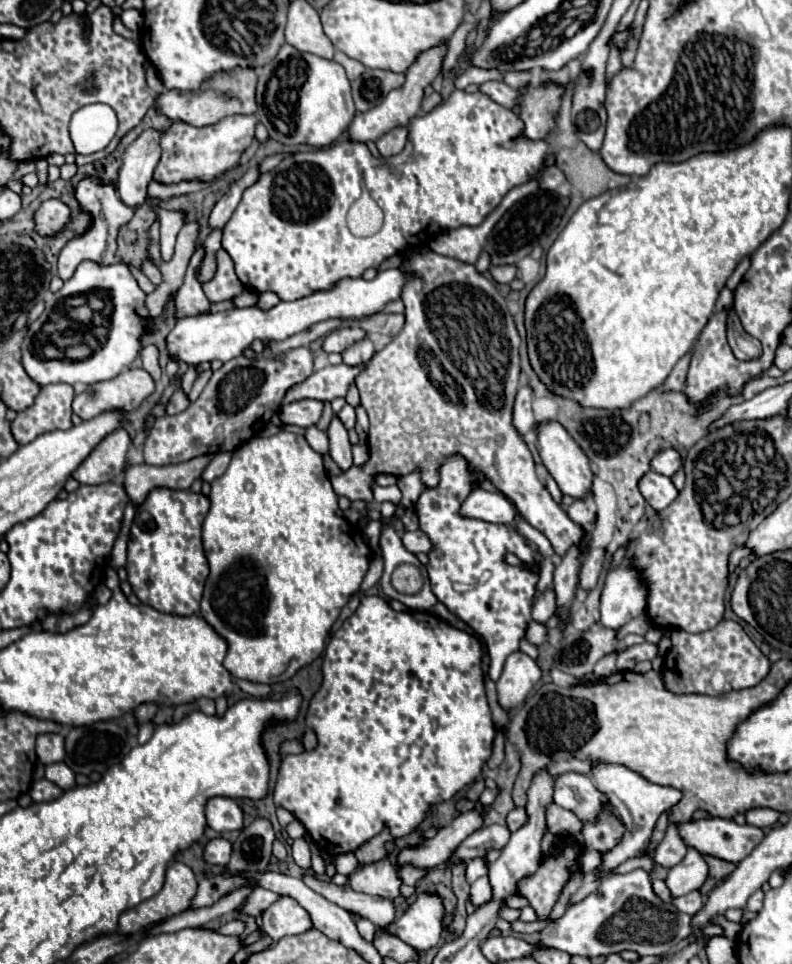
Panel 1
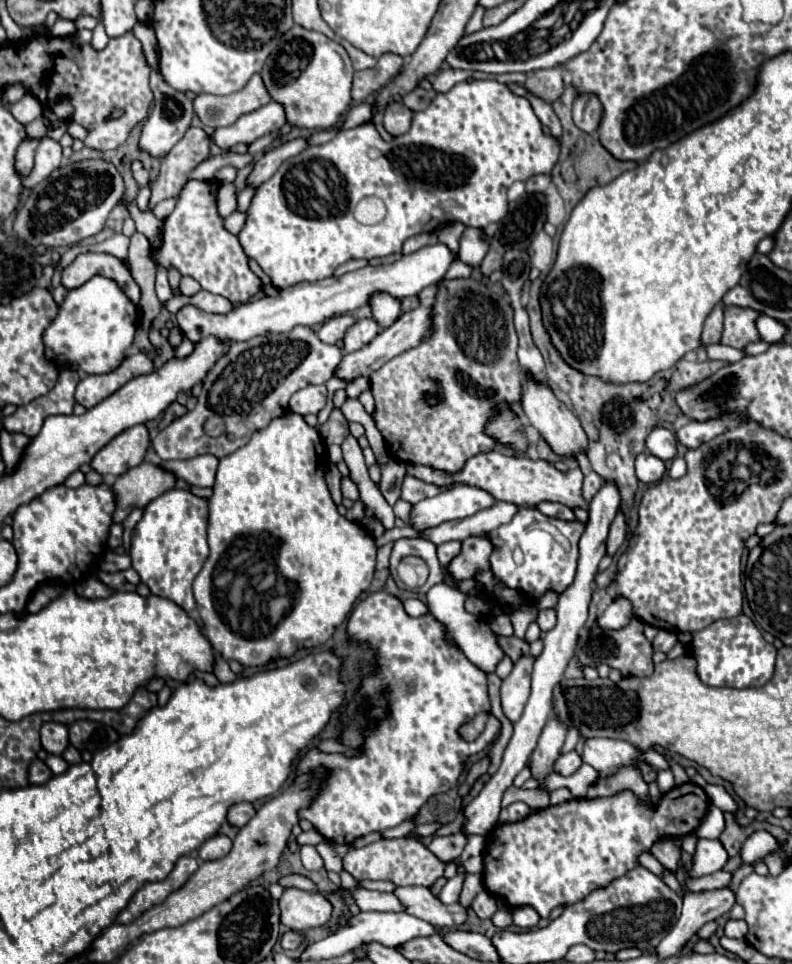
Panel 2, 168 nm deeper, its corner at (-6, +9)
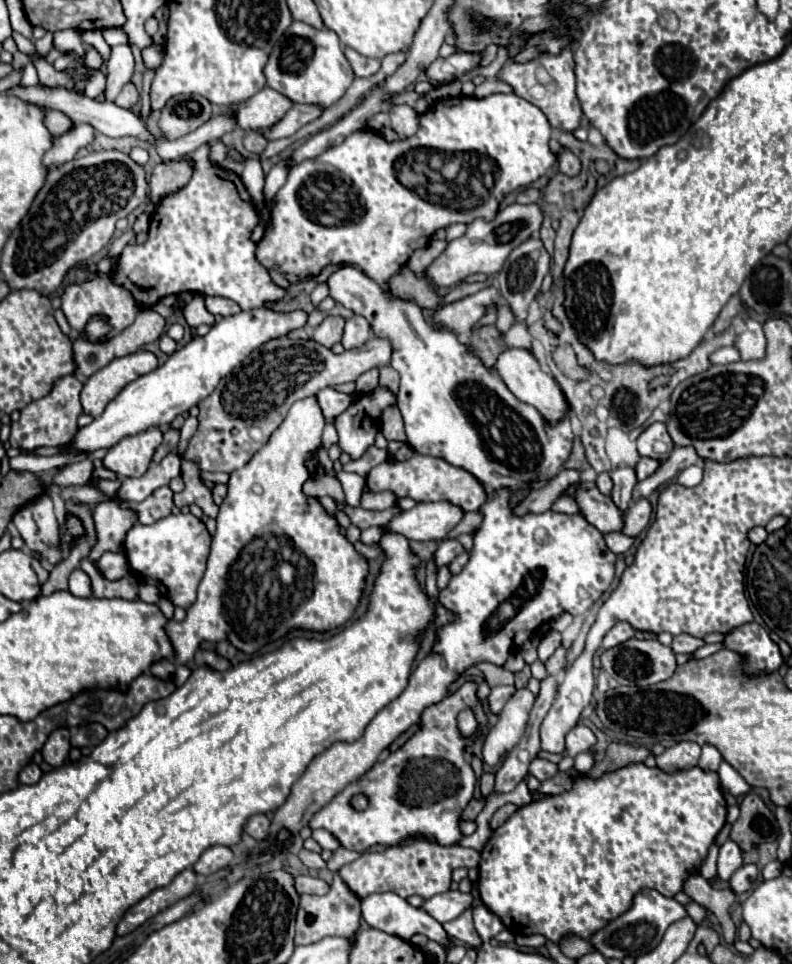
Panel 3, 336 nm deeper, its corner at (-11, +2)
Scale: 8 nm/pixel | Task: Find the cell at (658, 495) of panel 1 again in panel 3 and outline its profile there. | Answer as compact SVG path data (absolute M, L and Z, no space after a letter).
M641 458L635 472L637 472L637 478L639 480L645 480L647 476L651 476L655 470L659 468L659 460L653 460L653 458Z

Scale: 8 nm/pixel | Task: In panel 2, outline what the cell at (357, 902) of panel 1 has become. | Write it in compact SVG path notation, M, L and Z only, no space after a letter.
M396 887L392 891L402 903L404 911L420 917L434 927L456 927L466 921L466 909L460 903L440 903L428 887Z

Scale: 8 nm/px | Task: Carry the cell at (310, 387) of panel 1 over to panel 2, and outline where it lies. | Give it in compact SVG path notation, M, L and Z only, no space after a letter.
M428 303L420 305L414 311L408 311L408 313L400 315L390 327L382 329L364 349L354 351L354 353L346 353L342 357L342 361L338 363L338 367L334 371L334 377L344 379L344 381L354 381L356 377L370 377L370 373L380 369L386 361L390 361L392 357L400 355L402 351L406 351L410 347L416 347L424 337L428 337L428 325L430 325L430 305Z

